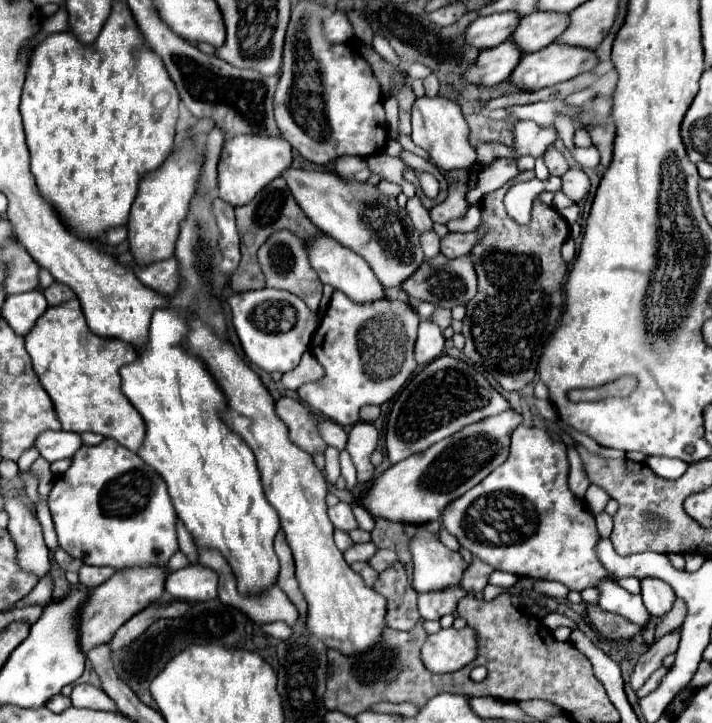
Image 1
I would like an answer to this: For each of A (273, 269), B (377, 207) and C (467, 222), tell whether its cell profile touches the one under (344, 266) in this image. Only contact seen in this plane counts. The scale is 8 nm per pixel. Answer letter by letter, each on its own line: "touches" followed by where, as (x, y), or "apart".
A: touches (312, 267)
B: touches (357, 255)
C: apart

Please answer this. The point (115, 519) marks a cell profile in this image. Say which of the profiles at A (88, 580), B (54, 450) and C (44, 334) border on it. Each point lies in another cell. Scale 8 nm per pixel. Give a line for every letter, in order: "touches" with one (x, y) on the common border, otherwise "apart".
A: touches (100, 566)
B: touches (76, 451)
C: touches (121, 445)

